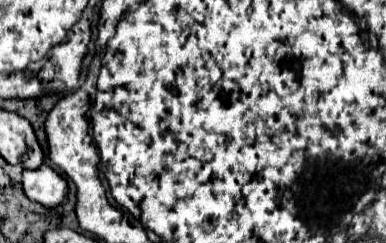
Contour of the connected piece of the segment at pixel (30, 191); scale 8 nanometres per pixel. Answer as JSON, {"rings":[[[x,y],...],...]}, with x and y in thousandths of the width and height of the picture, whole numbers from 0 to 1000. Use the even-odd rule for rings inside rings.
{"rings":[[[117,671],[101,695],[60,695],[54,753],[65,802],[117,852],[148,852],[174,811],[168,737]]]}

